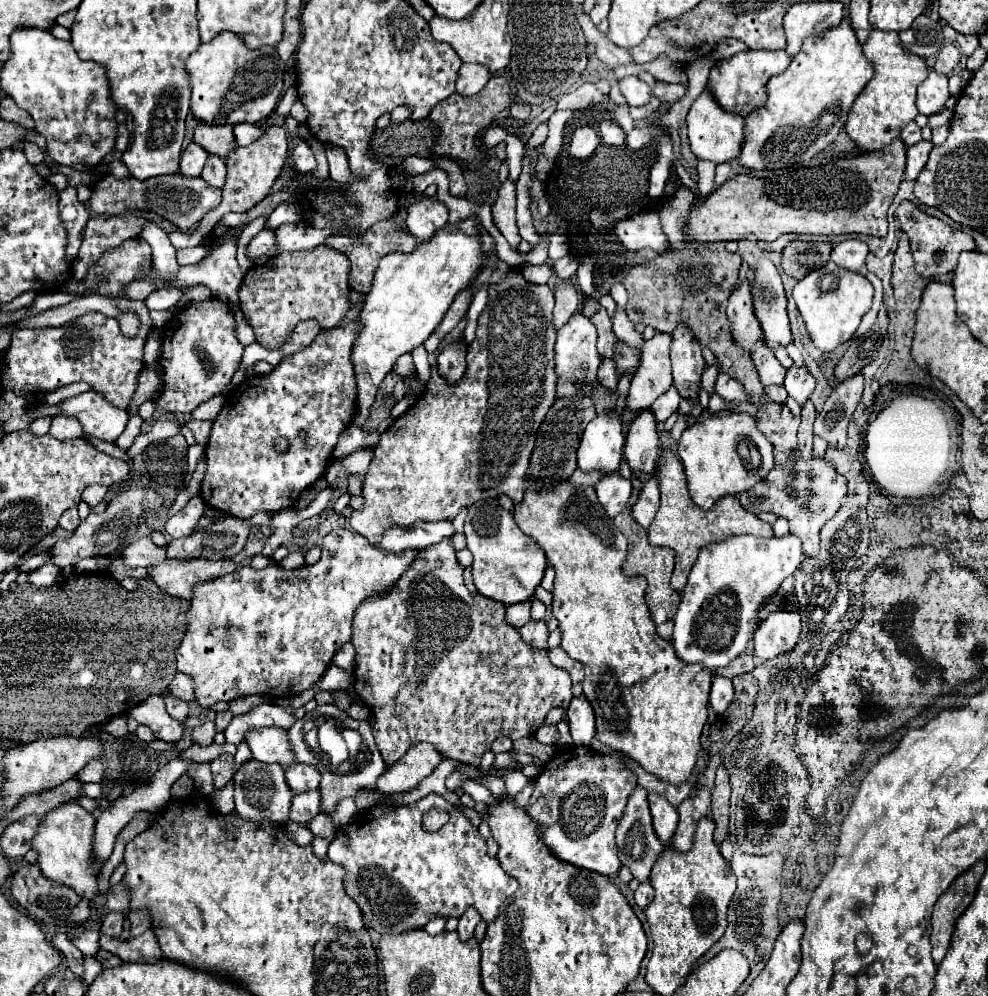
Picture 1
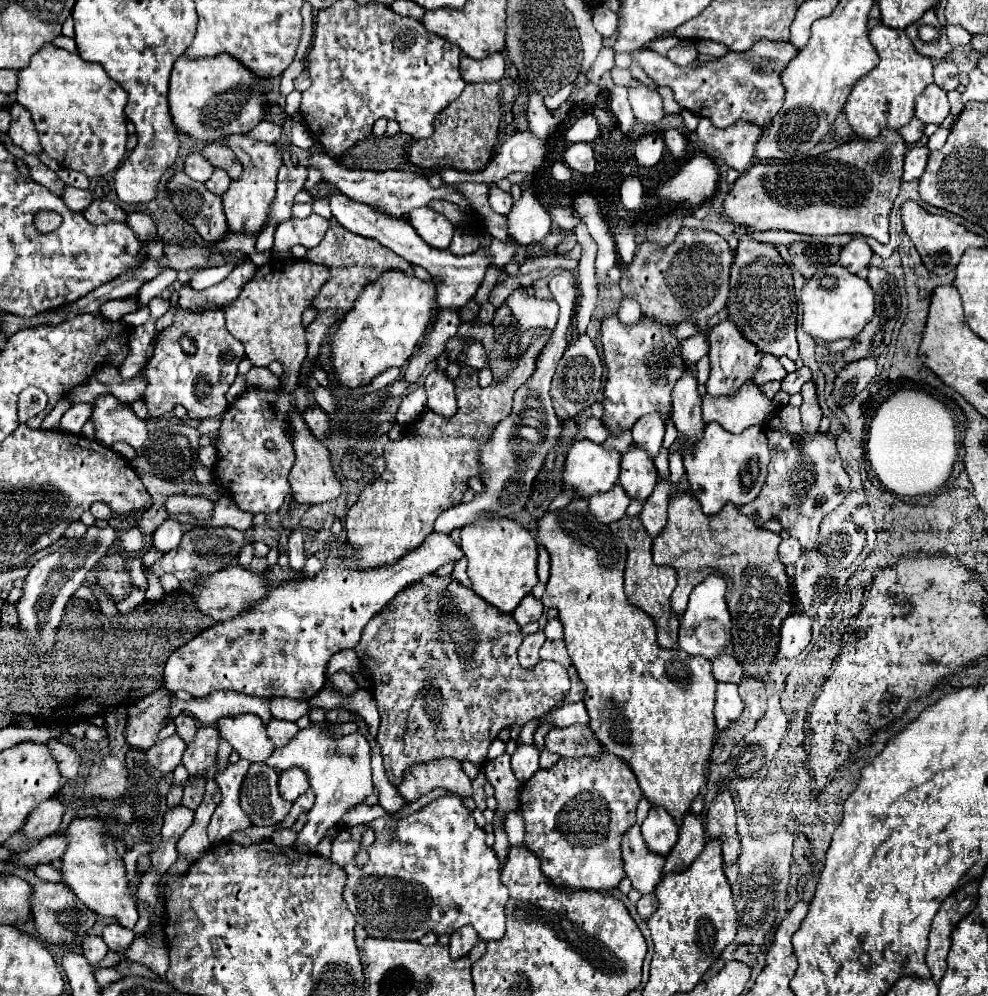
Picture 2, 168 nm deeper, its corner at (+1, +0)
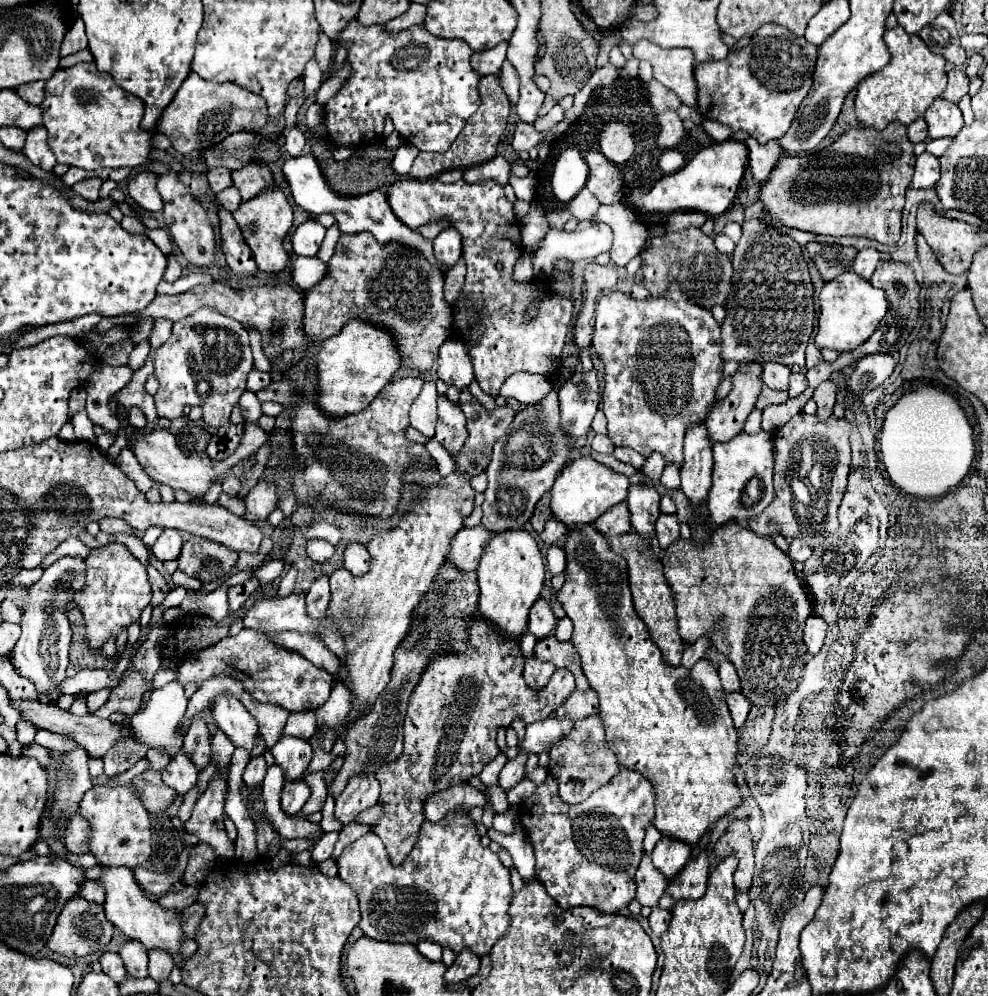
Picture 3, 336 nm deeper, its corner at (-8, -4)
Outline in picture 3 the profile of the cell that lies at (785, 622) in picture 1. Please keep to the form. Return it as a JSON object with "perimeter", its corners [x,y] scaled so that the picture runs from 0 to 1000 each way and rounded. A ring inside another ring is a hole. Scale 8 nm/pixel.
{"perimeter":[[[820,617],[816,621],[816,632],[814,632],[814,644],[816,644],[816,650],[818,650],[818,656],[820,658],[826,658],[834,644],[836,644],[836,623],[832,619],[826,619],[826,617]]]}

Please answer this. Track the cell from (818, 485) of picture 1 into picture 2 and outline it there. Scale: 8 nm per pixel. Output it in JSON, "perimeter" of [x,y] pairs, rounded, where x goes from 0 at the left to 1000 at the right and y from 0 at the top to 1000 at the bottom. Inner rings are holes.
{"perimeter":[[[801,407],[790,409],[774,425],[774,437],[780,451],[778,477],[766,501],[754,505],[750,513],[768,529],[778,521],[786,521],[801,539],[809,541],[815,553],[821,553],[829,537],[831,521],[849,509],[859,493],[859,477],[851,467],[845,441],[833,435],[817,437],[811,431],[809,411]]]}

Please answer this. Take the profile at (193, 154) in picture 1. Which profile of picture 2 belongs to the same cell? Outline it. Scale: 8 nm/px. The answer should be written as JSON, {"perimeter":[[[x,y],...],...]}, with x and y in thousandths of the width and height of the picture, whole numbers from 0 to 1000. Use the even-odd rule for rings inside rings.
{"perimeter":[[[193,154],[193,156],[189,156],[189,160],[187,160],[185,172],[187,172],[195,182],[207,184],[207,182],[214,178],[214,174],[216,174],[216,166],[214,166],[210,160],[205,160],[203,154]]]}

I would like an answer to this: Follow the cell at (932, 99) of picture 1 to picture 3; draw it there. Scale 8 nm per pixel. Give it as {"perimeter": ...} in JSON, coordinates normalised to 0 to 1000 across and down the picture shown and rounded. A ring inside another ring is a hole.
{"perimeter":[[[947,99],[935,113],[939,123],[939,138],[953,140],[953,138],[968,138],[976,126],[974,111],[966,103],[957,103],[955,99]]]}

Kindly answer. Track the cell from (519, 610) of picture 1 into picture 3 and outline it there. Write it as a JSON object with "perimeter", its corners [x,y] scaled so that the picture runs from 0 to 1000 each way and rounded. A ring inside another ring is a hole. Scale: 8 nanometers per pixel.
{"perimeter":[[[545,601],[538,611],[536,611],[536,626],[534,626],[534,636],[543,638],[543,642],[549,642],[559,636],[563,630],[563,619],[557,611],[557,607],[551,601]]]}

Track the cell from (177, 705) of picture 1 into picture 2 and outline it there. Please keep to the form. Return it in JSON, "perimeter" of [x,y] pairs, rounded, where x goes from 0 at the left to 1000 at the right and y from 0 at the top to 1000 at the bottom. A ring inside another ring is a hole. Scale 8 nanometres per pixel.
{"perimeter":[[[181,716],[175,726],[179,728],[179,736],[181,740],[187,744],[187,746],[193,746],[195,740],[197,740],[197,734],[199,734],[199,726],[193,718],[187,718],[187,716]]]}

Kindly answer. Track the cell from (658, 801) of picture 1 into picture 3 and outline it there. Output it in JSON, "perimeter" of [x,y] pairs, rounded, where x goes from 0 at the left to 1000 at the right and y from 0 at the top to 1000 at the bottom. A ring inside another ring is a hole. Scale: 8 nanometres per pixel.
{"perimeter":[[[670,840],[660,856],[660,866],[666,874],[672,877],[674,883],[680,883],[680,879],[686,879],[688,872],[692,872],[692,866],[698,862],[698,850],[690,844]]]}

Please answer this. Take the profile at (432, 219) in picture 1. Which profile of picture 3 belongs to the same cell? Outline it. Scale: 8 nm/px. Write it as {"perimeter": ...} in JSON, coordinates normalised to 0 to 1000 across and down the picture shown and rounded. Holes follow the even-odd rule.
{"perimeter":[[[457,228],[449,230],[439,242],[439,256],[441,256],[441,262],[443,264],[449,264],[451,268],[460,268],[462,262],[466,260],[468,256],[468,240],[466,240],[466,234],[460,232]]]}

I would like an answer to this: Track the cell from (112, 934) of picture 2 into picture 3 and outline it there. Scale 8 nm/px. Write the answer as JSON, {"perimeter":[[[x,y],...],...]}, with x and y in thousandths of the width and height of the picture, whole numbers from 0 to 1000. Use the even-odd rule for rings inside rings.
{"perimeter":[[[130,945],[121,953],[121,961],[128,969],[128,975],[136,983],[150,981],[150,955],[140,945]]]}

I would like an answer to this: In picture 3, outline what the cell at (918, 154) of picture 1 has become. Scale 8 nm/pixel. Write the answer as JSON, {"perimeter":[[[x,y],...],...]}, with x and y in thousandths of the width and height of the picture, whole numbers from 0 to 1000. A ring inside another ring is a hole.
{"perimeter":[[[933,154],[927,160],[923,188],[925,190],[941,190],[949,184],[949,180],[951,180],[951,162],[949,162],[949,158],[945,158],[941,154]]]}

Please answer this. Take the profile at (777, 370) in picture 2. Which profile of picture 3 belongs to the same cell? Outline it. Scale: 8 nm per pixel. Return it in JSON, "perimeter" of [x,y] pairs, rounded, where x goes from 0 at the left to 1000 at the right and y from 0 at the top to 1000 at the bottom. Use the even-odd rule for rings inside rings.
{"perimeter":[[[775,364],[771,372],[771,383],[779,391],[796,391],[798,389],[798,379],[800,379],[800,368],[789,366],[789,364]]]}

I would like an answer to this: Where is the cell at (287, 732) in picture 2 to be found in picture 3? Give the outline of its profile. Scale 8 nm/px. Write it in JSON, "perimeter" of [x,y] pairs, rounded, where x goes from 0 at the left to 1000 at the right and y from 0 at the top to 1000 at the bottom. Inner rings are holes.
{"perimeter":[[[285,740],[277,748],[277,762],[279,768],[285,770],[289,784],[300,784],[308,780],[308,774],[316,764],[316,750],[308,742]]]}

